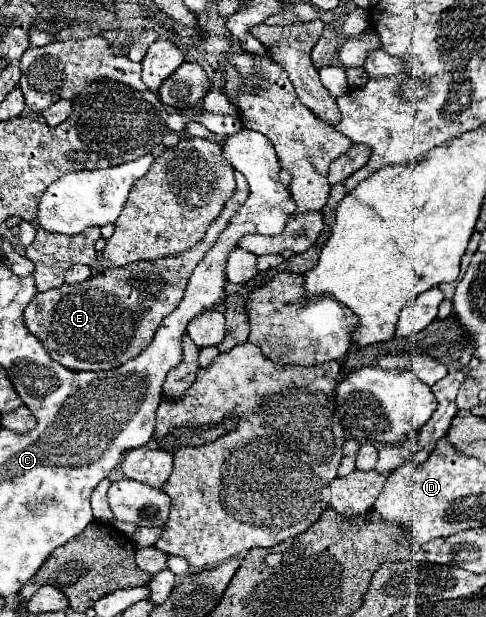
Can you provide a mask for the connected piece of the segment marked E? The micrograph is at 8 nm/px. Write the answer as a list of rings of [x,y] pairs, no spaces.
[[[238,170],[234,172],[234,176],[236,176],[234,196],[226,202],[218,220],[212,222],[212,226],[208,228],[208,234],[192,250],[186,250],[180,256],[168,256],[160,260],[142,260],[122,268],[106,268],[82,284],[62,284],[60,288],[40,292],[32,300],[32,304],[24,312],[26,326],[36,338],[40,338],[40,342],[46,346],[46,350],[56,362],[78,372],[80,370],[112,370],[136,358],[142,350],[150,346],[160,322],[182,302],[182,294],[186,290],[188,278],[192,276],[192,270],[196,268],[196,264],[202,262],[204,254],[216,244],[216,238],[226,230],[228,222],[232,220],[232,214],[236,214],[248,198],[246,178]]]

